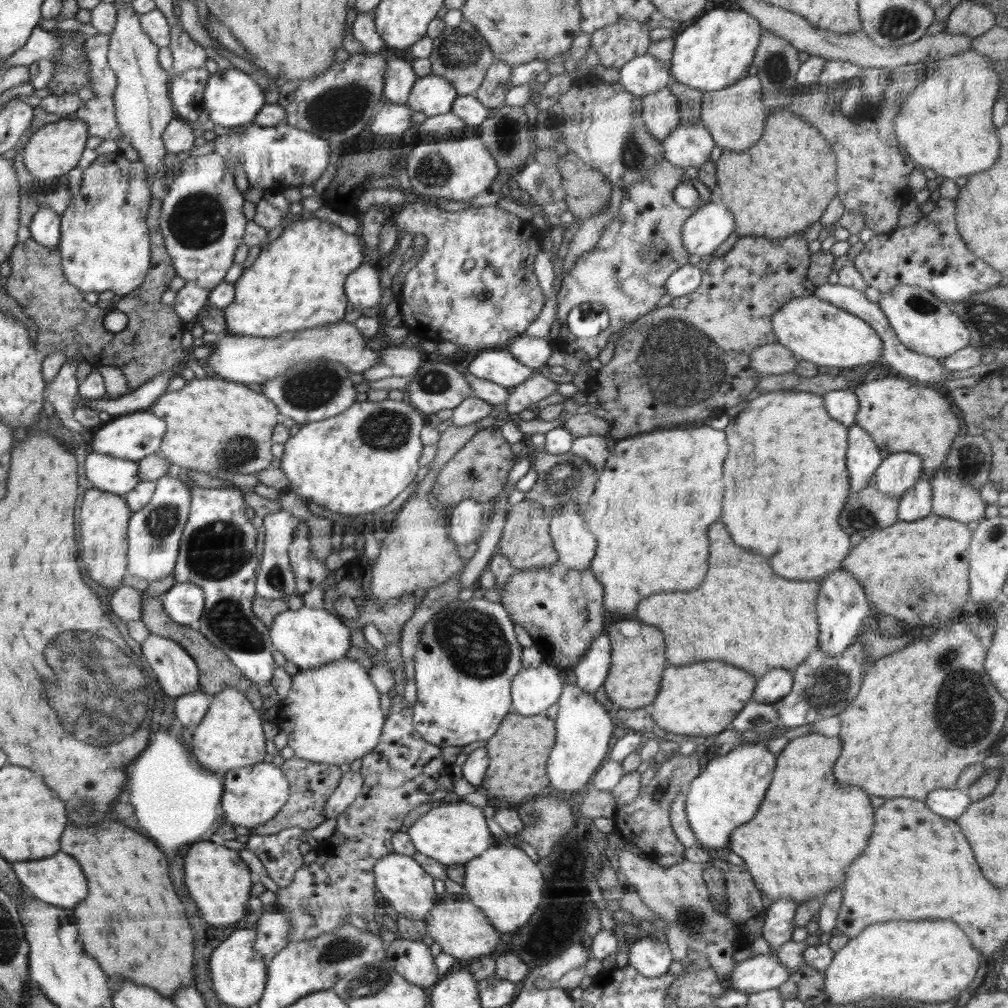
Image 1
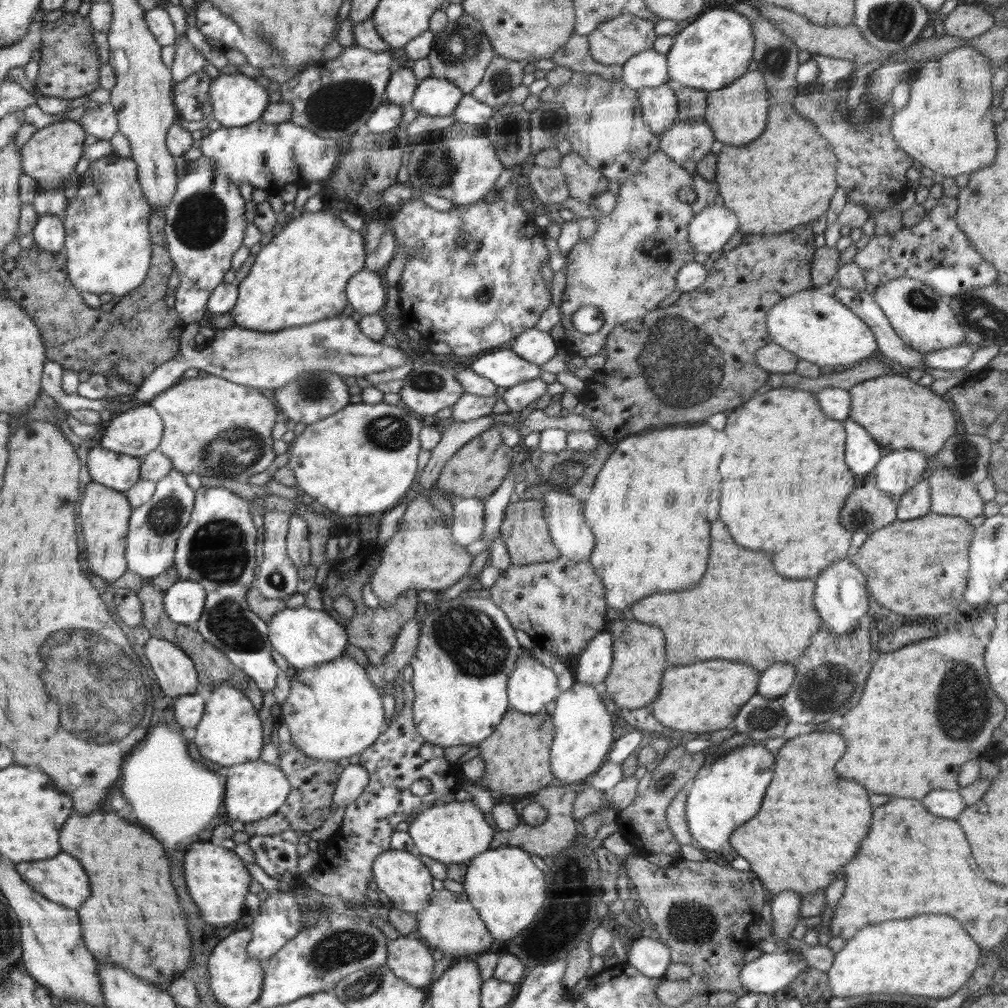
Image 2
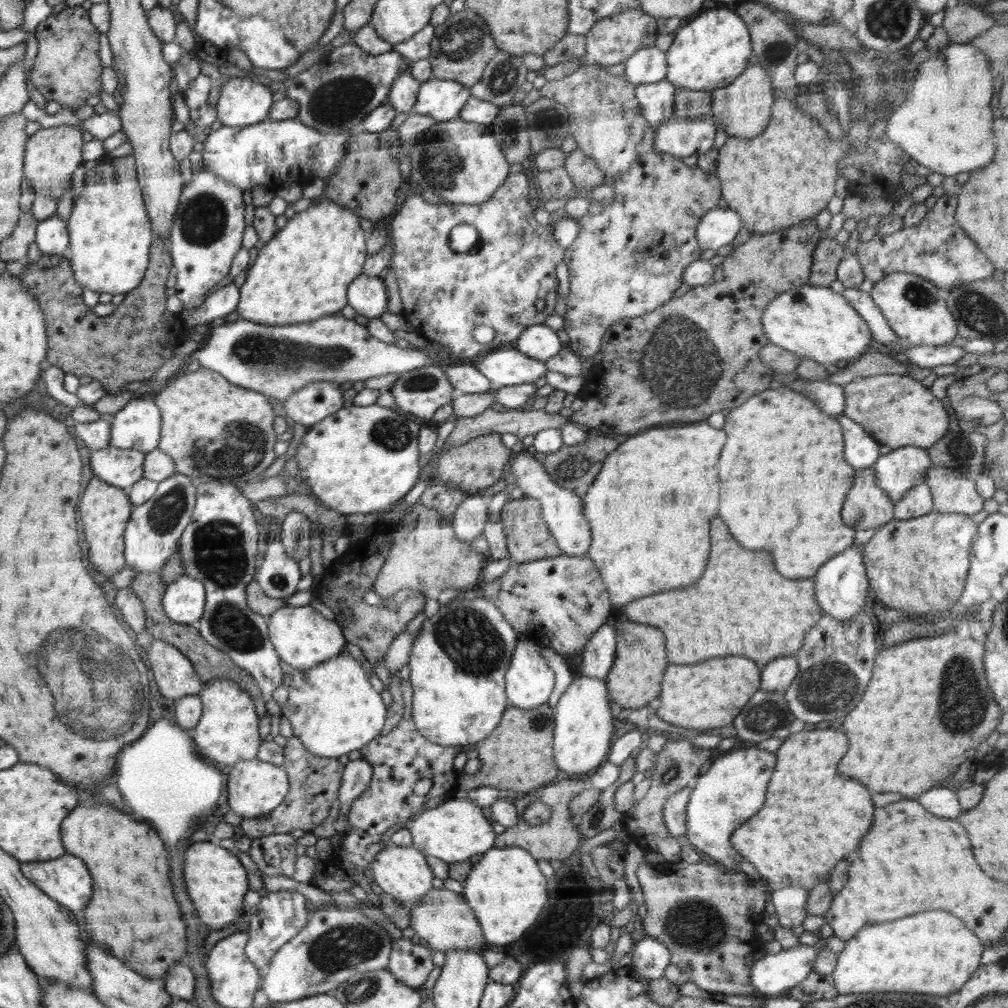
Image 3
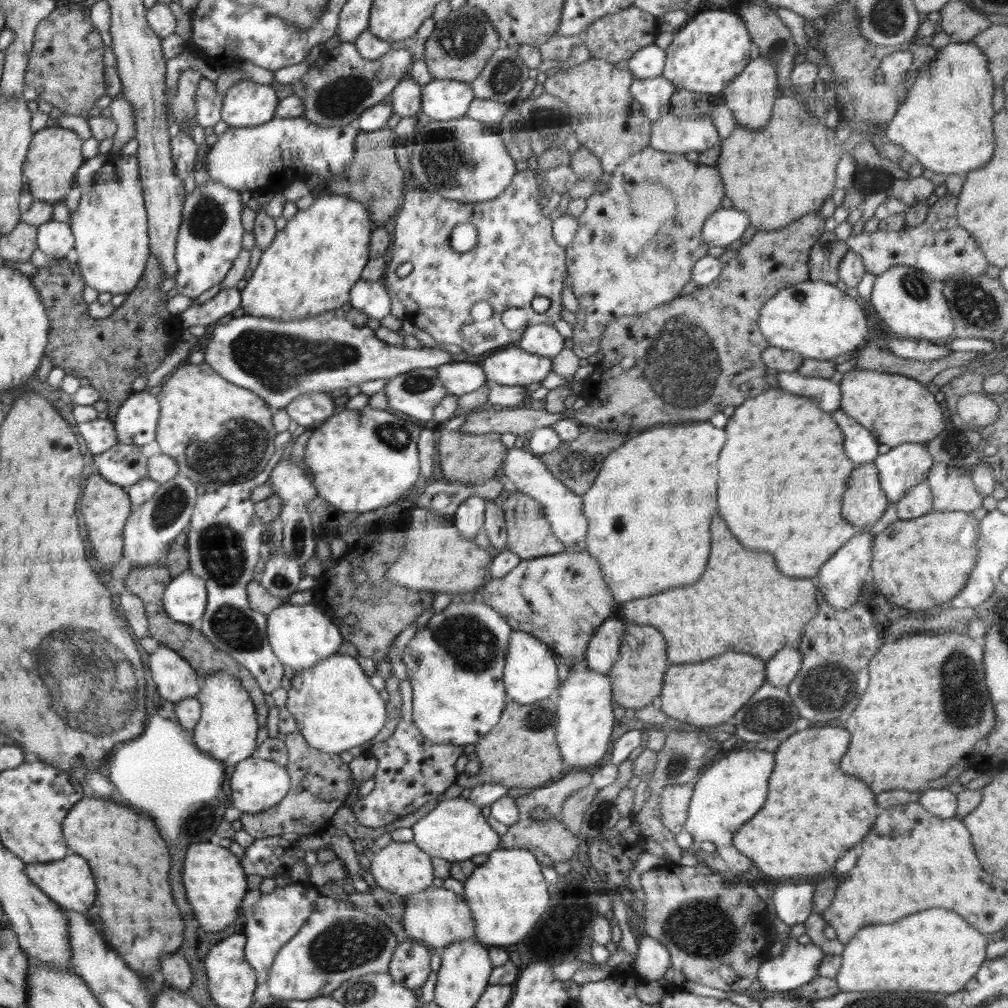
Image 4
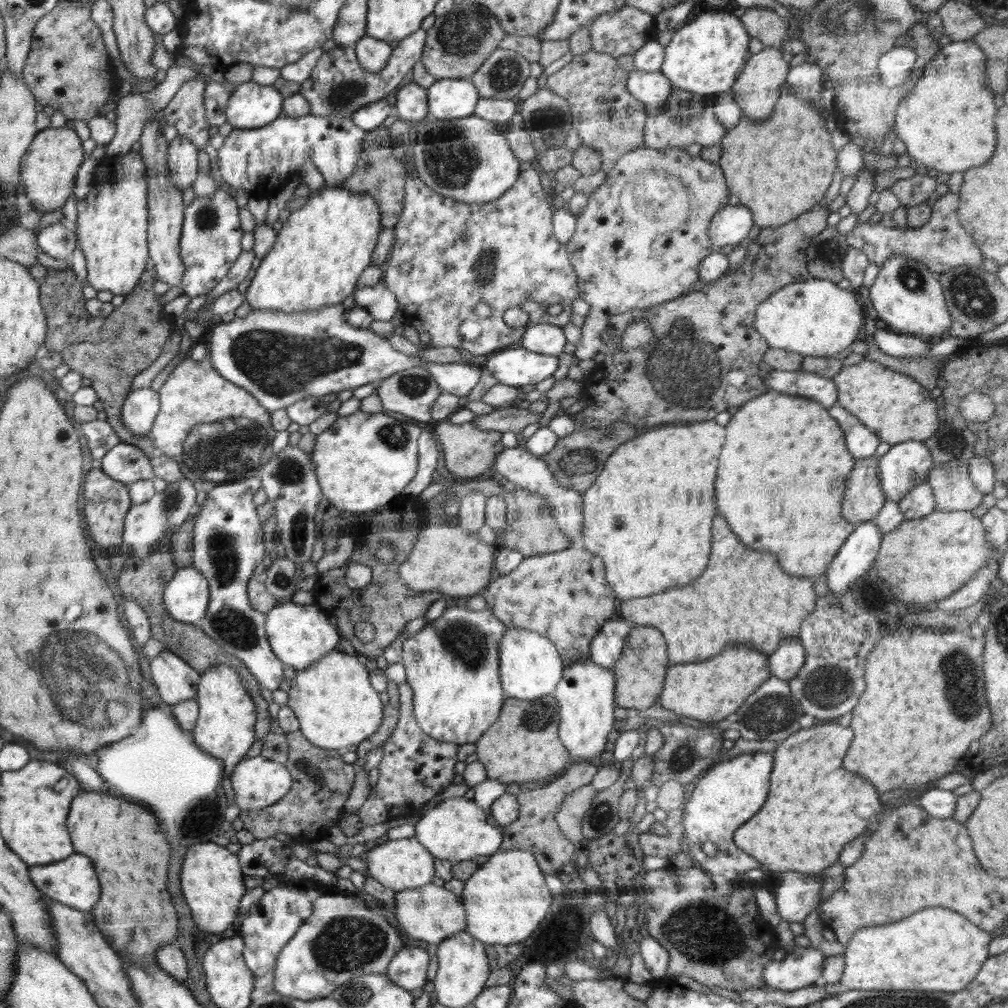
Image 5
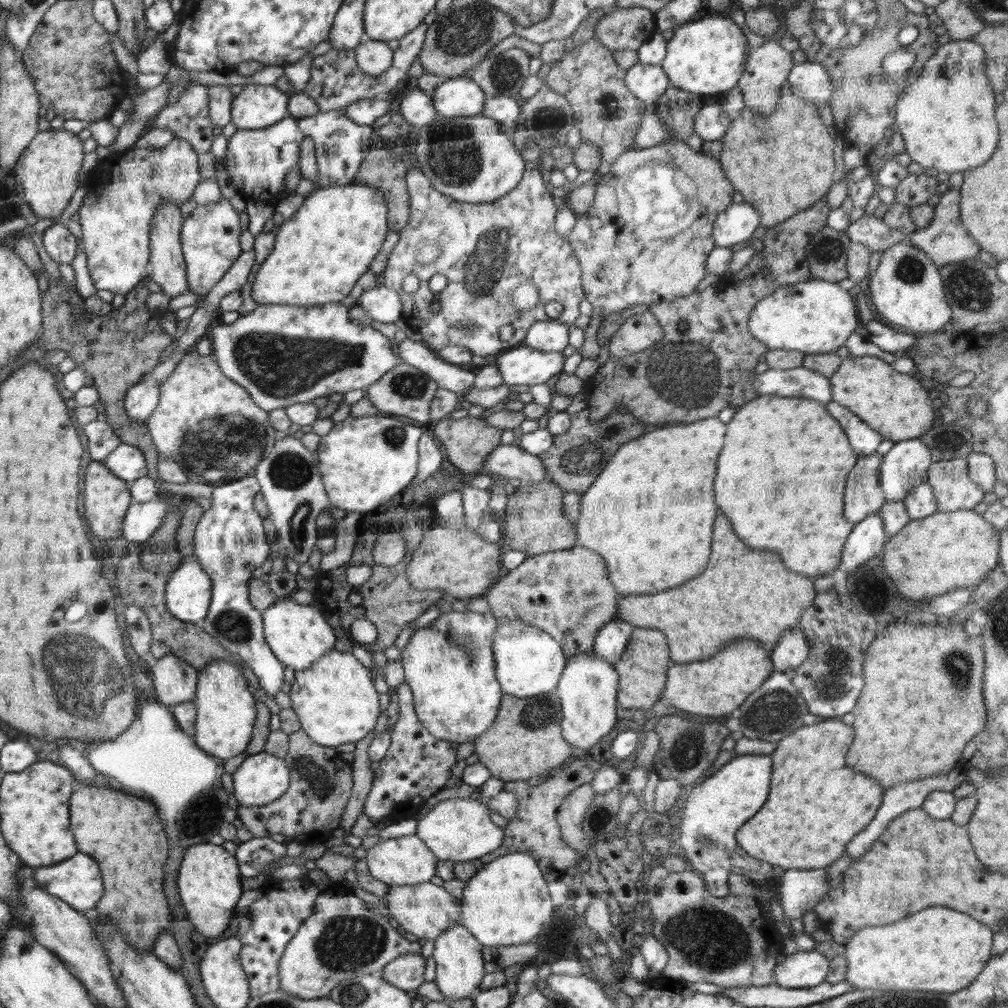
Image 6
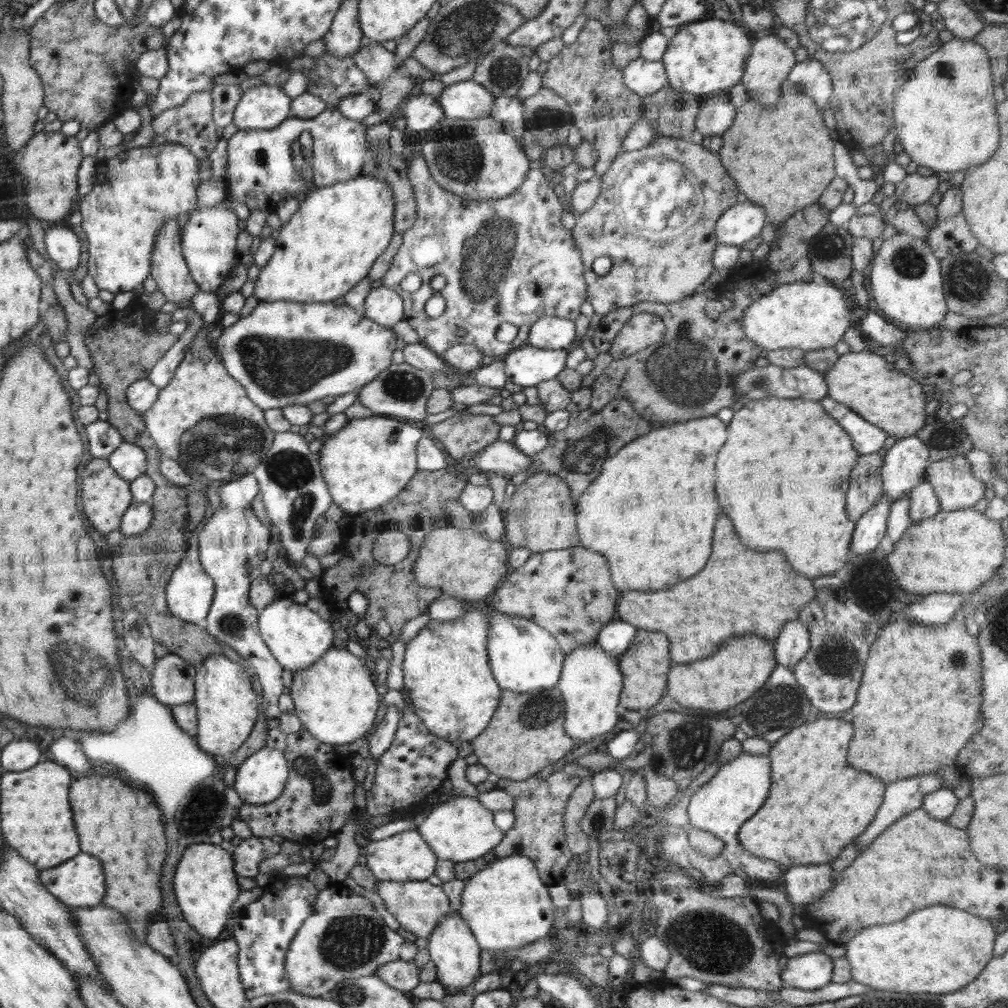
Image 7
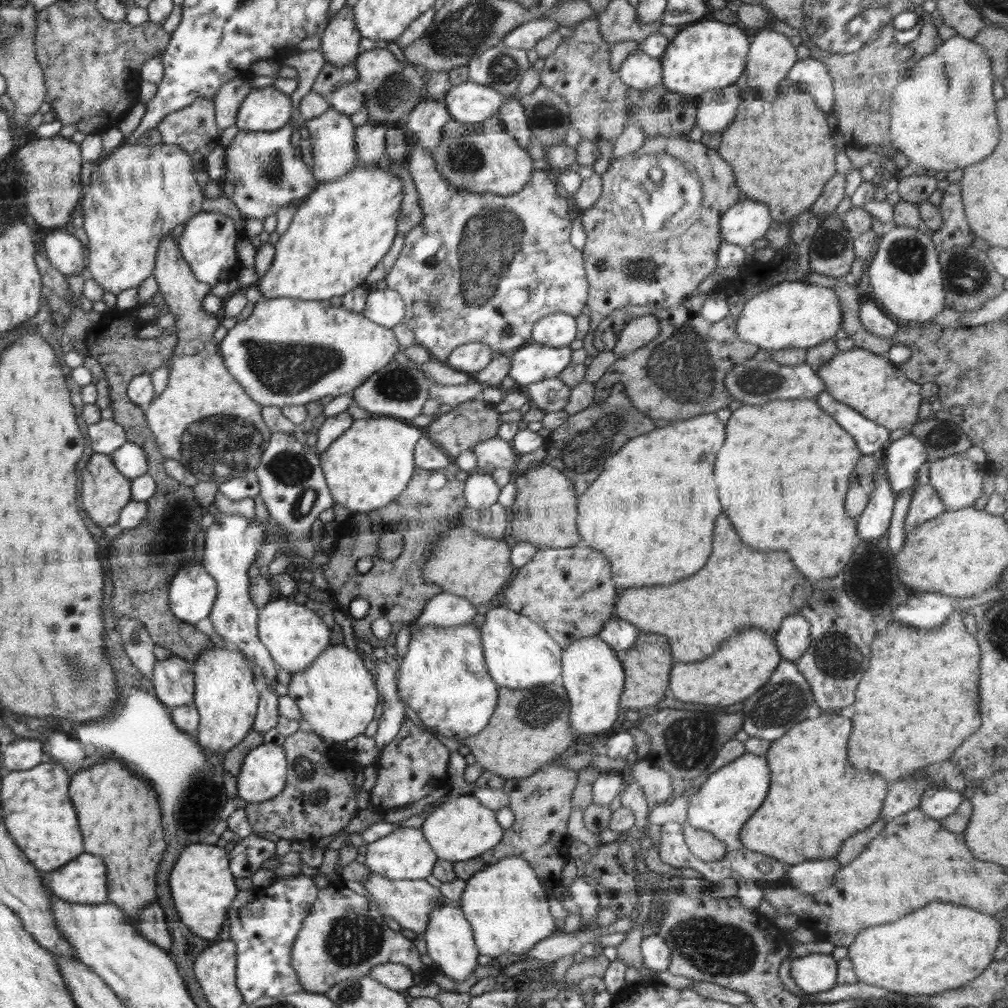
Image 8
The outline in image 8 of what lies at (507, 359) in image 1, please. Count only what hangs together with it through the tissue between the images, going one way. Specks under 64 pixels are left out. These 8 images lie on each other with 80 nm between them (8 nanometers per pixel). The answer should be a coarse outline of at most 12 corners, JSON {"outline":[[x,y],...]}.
{"outline":[[528,342],[512,356],[516,387],[552,378],[570,365],[570,346]]}

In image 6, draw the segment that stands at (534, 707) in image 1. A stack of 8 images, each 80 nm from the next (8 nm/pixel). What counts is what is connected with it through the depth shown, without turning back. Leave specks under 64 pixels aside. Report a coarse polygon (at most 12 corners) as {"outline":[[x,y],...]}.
{"outline":[[497,618],[495,675],[518,698],[554,692],[561,646],[521,620]]}

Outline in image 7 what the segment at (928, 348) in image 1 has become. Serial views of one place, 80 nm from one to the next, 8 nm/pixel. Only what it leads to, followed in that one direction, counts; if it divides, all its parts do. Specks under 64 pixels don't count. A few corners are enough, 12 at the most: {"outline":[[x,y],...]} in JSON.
{"outline":[[898,231],[871,263],[872,296],[908,331],[949,310],[925,239]]}

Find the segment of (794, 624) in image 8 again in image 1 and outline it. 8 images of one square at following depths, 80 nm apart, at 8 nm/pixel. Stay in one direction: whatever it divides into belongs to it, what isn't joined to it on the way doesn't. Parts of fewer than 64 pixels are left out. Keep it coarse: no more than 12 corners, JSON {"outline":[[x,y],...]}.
{"outline":[[774,668],[757,680],[751,698],[780,702],[793,685],[793,673]]}

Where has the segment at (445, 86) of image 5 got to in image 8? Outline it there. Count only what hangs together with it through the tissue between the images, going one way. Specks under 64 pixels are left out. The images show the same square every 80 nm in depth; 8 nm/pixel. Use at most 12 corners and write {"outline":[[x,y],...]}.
{"outline":[[470,80],[443,98],[452,121],[482,123],[514,94]]}

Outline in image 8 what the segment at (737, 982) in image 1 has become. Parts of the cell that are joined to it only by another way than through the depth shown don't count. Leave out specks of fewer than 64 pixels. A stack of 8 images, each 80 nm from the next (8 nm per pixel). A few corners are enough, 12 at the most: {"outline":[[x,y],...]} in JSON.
{"outline":[[812,953],[790,961],[790,978],[805,993],[837,984],[837,961]]}

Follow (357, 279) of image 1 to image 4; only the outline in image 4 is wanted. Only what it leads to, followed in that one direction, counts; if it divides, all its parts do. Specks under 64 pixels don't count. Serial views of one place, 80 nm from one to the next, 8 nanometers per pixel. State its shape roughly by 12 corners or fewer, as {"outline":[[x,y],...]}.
{"outline":[[361,278],[350,304],[381,321],[390,314],[390,292],[382,280]]}

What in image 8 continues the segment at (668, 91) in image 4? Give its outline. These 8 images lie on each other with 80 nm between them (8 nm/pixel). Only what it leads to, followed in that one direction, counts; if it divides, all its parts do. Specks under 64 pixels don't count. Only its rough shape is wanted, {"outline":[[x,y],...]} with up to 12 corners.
{"outline":[[633,53],[618,70],[621,81],[636,90],[662,83],[661,60]]}

